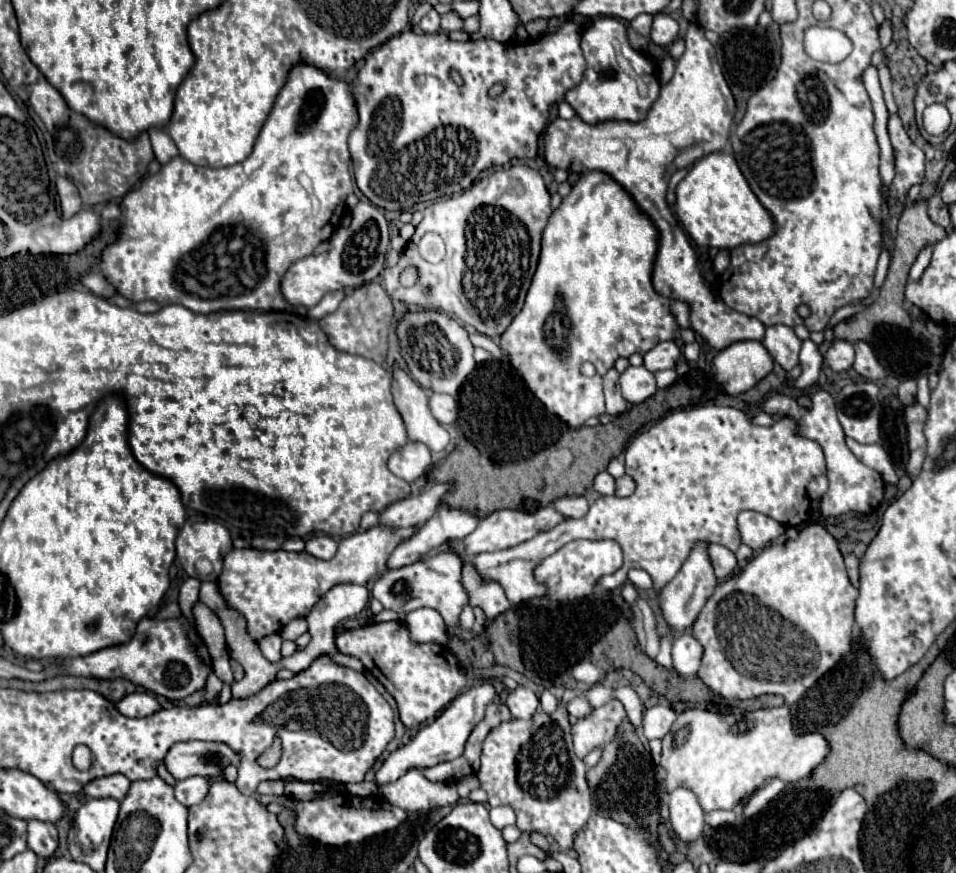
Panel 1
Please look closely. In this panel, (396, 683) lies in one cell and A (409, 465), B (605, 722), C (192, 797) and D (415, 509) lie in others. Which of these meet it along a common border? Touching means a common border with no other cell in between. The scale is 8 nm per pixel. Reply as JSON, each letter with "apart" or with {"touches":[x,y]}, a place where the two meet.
{"A":"apart","B":"apart","C":"apart","D":"apart"}

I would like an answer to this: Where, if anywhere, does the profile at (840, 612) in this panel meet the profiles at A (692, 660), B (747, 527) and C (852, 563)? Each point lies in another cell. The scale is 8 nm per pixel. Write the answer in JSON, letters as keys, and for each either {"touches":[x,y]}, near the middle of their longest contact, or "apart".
{"A":{"touches":[702,650]},"B":{"touches":[766,545]},"C":{"touches":[847,572]}}

